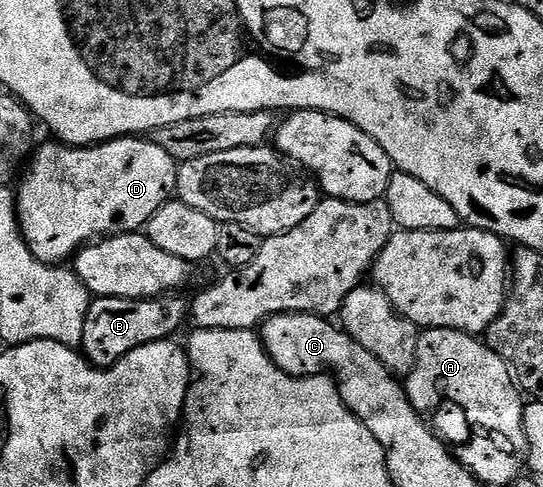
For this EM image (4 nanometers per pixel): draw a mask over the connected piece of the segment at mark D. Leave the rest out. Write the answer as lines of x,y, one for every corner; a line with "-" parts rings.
120,137
90,147
73,147
62,141
50,142
39,152
34,152
31,168
23,184
17,187
23,235
31,251
43,263
63,265
89,243
112,235
142,232
153,213
157,213
157,209
161,209
175,191
177,161
150,138

